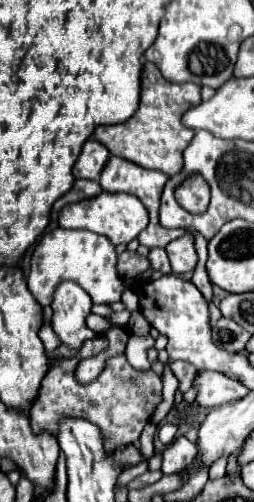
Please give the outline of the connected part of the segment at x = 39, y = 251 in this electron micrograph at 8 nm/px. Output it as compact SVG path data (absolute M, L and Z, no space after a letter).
M62 227L46 233L36 245L30 261L28 289L34 299L46 307L52 301L54 287L60 281L76 281L84 287L94 304L112 304L121 300L126 287L116 271L116 249L104 235L94 235L90 231L66 231Z

